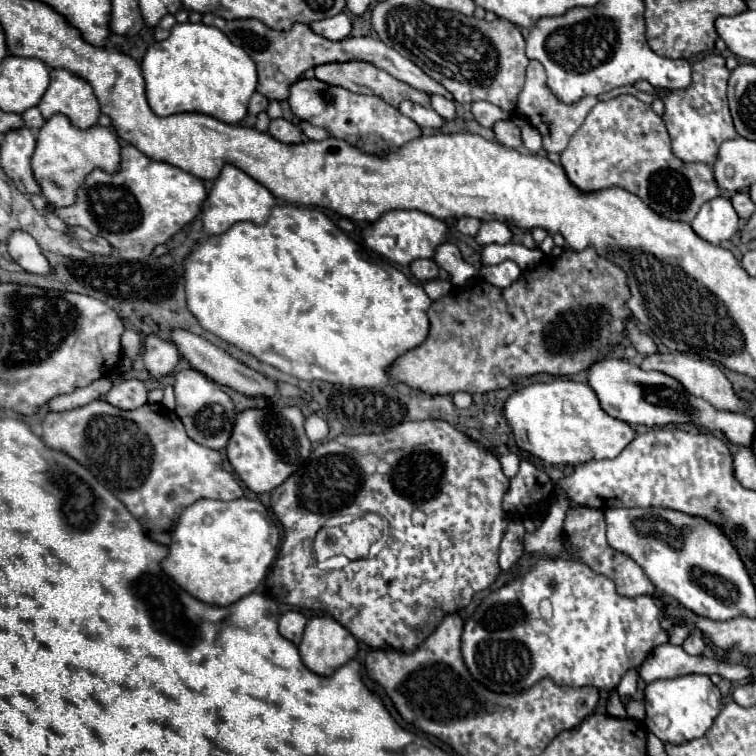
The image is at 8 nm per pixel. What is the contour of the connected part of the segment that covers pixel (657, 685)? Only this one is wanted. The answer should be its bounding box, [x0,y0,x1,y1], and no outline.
[643,674,721,744]

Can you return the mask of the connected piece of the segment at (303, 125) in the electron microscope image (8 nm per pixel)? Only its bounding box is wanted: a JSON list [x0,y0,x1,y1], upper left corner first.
[297,122,329,140]

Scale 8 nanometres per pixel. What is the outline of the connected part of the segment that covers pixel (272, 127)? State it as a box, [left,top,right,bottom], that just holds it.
[269,118,301,144]

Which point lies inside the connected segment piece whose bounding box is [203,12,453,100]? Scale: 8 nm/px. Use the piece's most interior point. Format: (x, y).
(281, 57)

